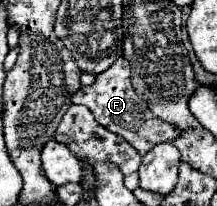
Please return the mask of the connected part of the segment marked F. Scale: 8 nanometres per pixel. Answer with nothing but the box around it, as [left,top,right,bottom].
[71,57,177,157]

